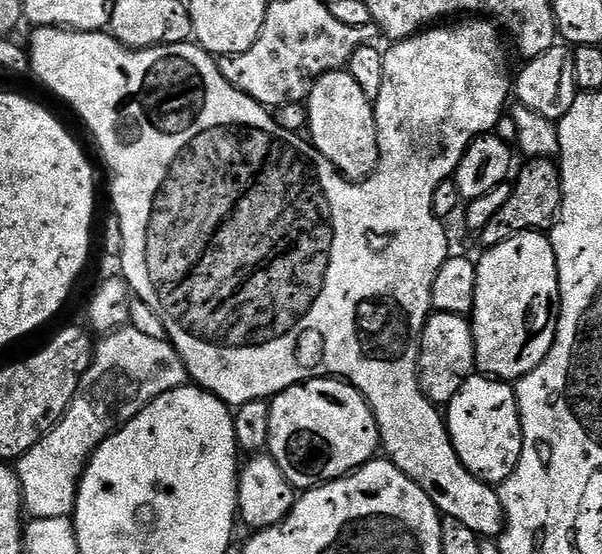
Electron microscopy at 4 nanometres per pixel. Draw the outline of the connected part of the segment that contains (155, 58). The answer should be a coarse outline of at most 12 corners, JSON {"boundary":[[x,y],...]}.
{"boundary":[[31,31],[110,167],[121,275],[227,406],[341,378],[480,538],[418,387],[432,198],[512,80],[384,52],[346,179],[197,43]]}

